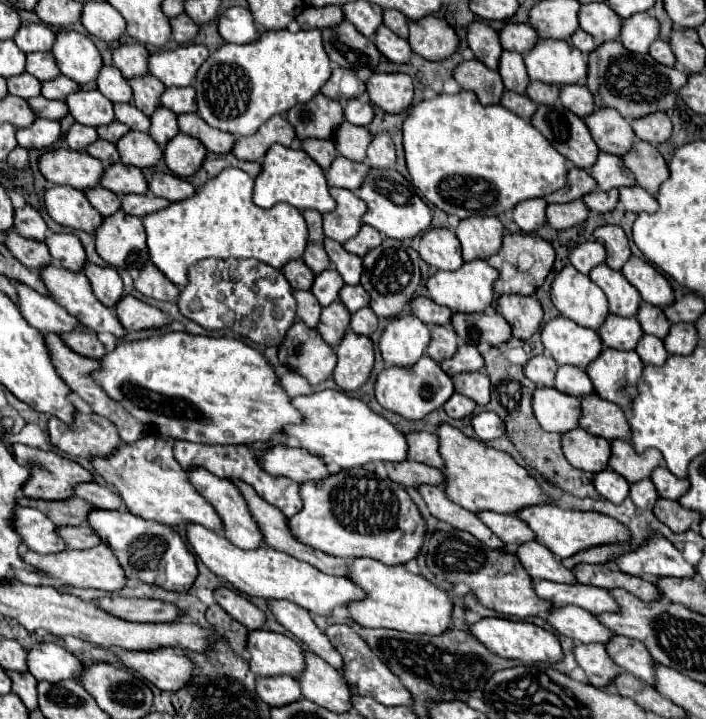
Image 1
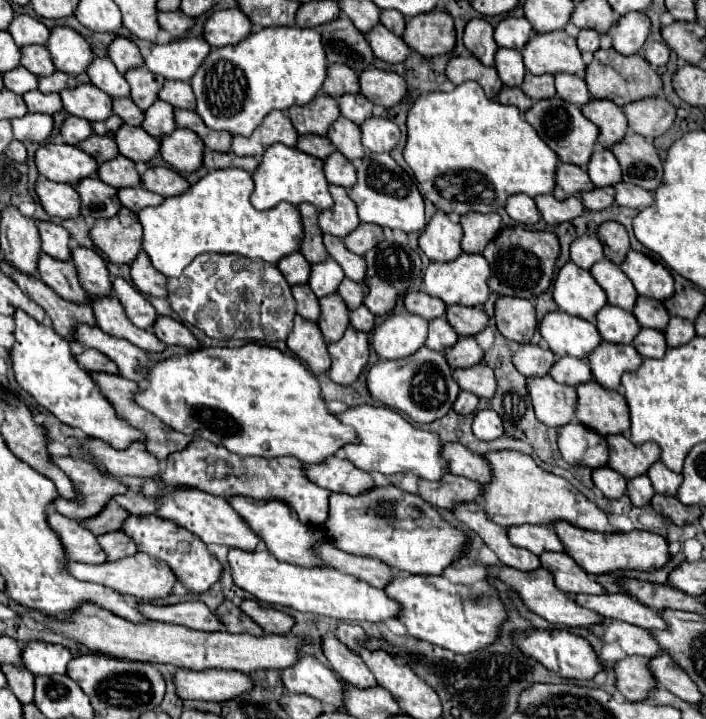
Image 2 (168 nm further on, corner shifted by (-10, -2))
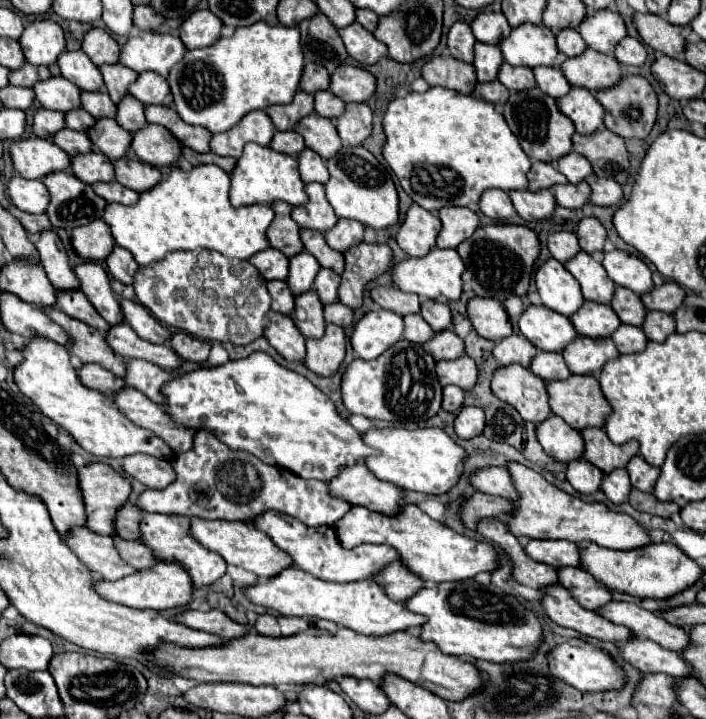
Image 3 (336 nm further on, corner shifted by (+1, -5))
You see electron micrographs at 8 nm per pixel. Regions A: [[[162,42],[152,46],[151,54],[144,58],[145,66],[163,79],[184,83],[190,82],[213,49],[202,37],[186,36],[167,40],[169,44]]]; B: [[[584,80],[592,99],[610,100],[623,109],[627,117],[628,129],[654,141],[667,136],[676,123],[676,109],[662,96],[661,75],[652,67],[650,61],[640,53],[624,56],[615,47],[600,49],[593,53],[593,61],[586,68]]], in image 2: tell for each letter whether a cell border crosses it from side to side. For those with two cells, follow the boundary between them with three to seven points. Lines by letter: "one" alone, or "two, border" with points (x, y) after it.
A: one
B: two, border (661, 96), (639, 99), (628, 103), (622, 108)

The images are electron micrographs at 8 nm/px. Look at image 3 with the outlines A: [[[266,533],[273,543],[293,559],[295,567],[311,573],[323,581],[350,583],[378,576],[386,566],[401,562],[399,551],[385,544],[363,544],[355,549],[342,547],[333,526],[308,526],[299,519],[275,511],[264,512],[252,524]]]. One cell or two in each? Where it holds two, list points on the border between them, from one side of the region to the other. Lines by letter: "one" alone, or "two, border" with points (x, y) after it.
A: one

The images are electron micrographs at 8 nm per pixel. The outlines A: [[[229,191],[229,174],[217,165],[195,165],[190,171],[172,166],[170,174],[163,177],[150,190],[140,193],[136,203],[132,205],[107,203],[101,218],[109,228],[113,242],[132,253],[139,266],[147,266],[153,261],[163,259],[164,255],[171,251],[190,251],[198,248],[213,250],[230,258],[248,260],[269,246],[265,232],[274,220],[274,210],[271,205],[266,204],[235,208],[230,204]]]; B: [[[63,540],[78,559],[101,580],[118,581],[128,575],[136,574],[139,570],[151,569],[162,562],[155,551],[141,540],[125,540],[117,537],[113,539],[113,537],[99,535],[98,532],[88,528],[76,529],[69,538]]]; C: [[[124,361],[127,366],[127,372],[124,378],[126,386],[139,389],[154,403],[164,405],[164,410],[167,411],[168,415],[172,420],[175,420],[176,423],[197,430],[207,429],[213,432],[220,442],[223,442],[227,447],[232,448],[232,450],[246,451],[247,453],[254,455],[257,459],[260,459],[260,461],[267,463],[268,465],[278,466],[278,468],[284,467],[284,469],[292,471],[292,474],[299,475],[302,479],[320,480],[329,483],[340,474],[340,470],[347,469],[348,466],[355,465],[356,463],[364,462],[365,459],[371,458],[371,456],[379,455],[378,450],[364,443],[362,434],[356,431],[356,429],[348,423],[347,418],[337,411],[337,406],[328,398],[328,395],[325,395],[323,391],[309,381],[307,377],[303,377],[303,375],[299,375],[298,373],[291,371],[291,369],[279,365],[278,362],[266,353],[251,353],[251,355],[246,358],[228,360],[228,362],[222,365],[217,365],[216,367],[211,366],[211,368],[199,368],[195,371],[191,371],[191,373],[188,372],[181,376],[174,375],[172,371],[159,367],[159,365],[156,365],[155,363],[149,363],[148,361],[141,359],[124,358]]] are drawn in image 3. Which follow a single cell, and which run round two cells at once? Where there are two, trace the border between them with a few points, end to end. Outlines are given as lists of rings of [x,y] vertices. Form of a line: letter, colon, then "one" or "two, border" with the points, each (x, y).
A: one
B: two, border (114, 539), (114, 546), (118, 553), (128, 563), (139, 569)
C: two, border (174, 375), (161, 388), (161, 393), (166, 400), (164, 405)

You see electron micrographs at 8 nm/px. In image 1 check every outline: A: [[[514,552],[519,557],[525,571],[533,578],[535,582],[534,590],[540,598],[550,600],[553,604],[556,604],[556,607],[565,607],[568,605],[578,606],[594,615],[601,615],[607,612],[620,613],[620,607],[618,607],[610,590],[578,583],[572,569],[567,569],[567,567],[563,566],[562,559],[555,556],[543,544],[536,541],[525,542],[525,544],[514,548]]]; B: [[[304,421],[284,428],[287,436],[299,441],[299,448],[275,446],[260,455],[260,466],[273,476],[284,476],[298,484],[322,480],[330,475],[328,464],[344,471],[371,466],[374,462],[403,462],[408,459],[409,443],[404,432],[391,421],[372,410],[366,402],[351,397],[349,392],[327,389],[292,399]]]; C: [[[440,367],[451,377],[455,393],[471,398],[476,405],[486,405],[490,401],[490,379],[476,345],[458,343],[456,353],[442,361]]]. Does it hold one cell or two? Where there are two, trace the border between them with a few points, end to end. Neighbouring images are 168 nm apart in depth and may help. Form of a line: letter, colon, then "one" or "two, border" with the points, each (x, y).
A: two, border (535, 582), (540, 579), (546, 579), (560, 583), (577, 583)
B: two, border (299, 447), (304, 447), (310, 453), (314, 453), (326, 465)
C: two, border (483, 371), (464, 371), (450, 376)

